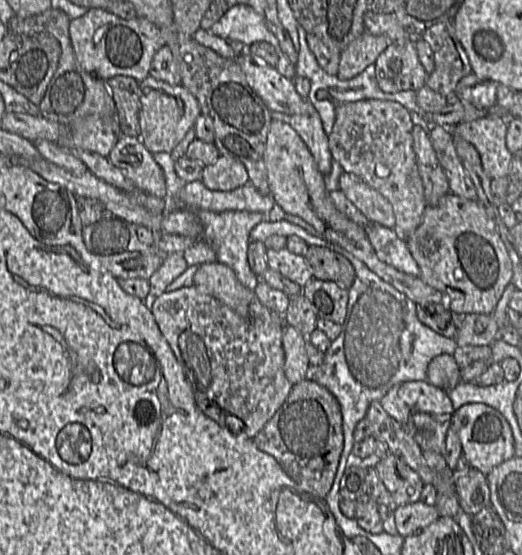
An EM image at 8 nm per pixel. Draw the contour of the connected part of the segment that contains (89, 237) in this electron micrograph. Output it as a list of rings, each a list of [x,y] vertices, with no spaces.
[[[105,213],[96,223],[83,226],[82,237],[86,249],[96,256],[133,251],[142,254],[158,253],[158,248],[139,241],[137,228],[138,226],[132,223]]]

